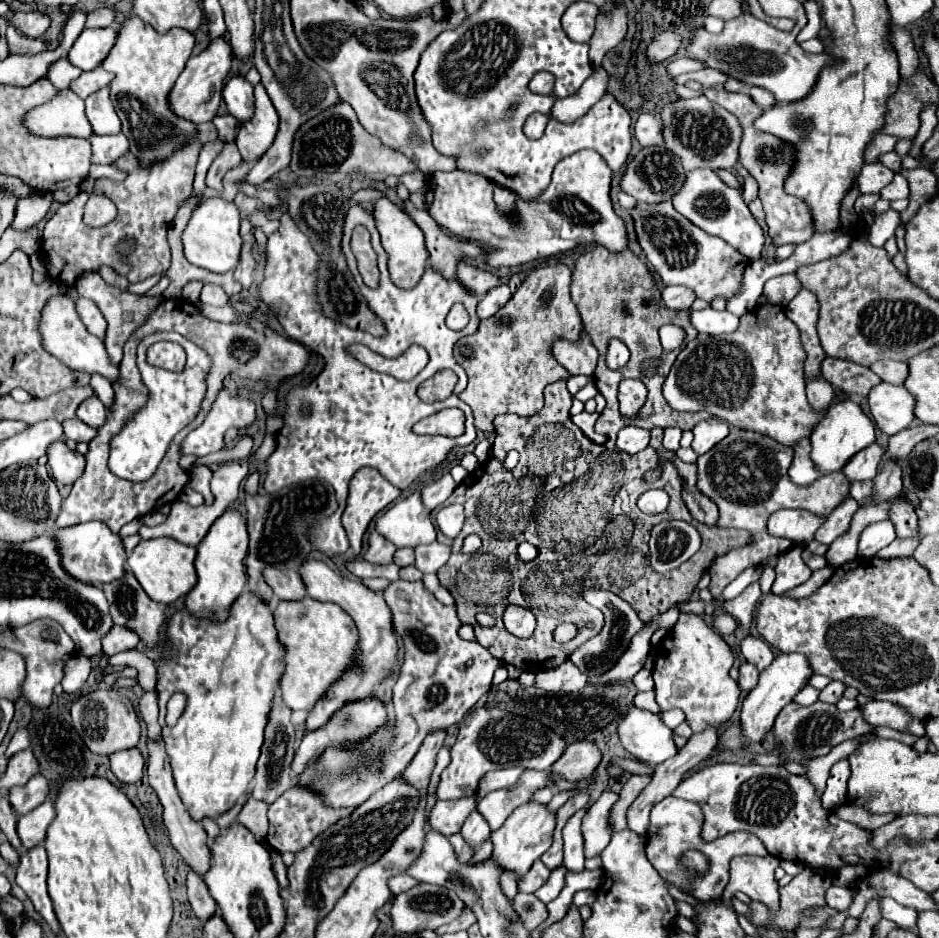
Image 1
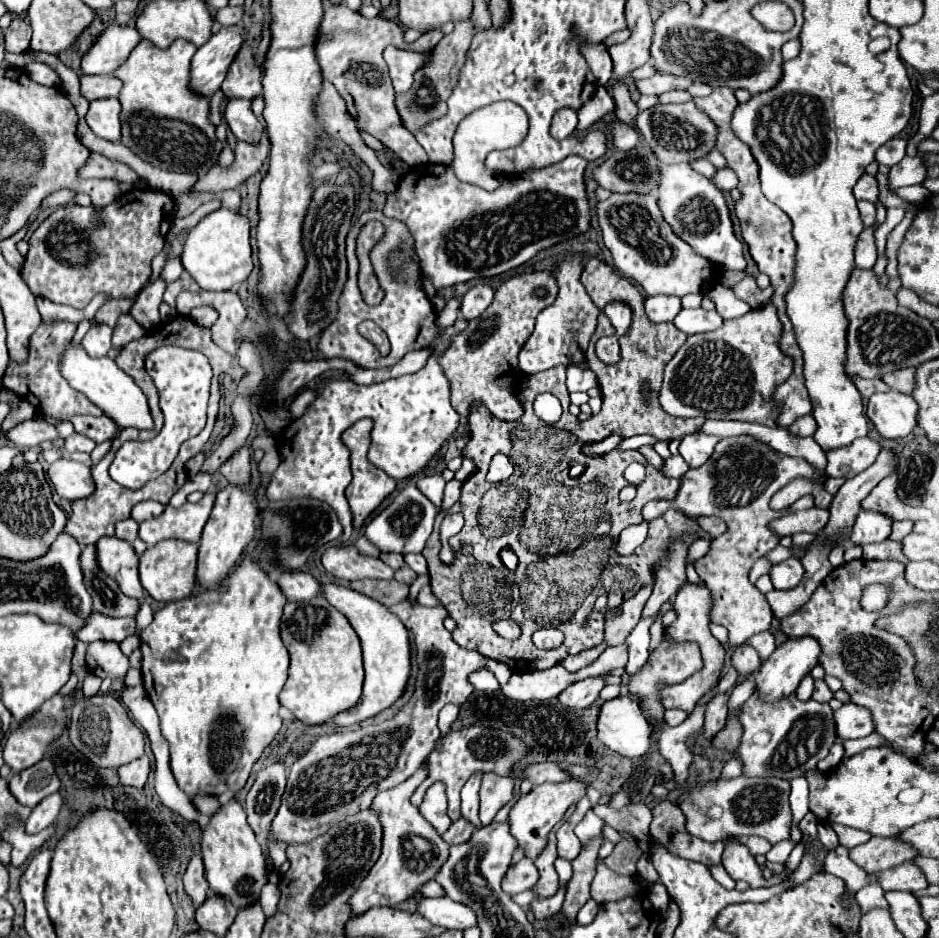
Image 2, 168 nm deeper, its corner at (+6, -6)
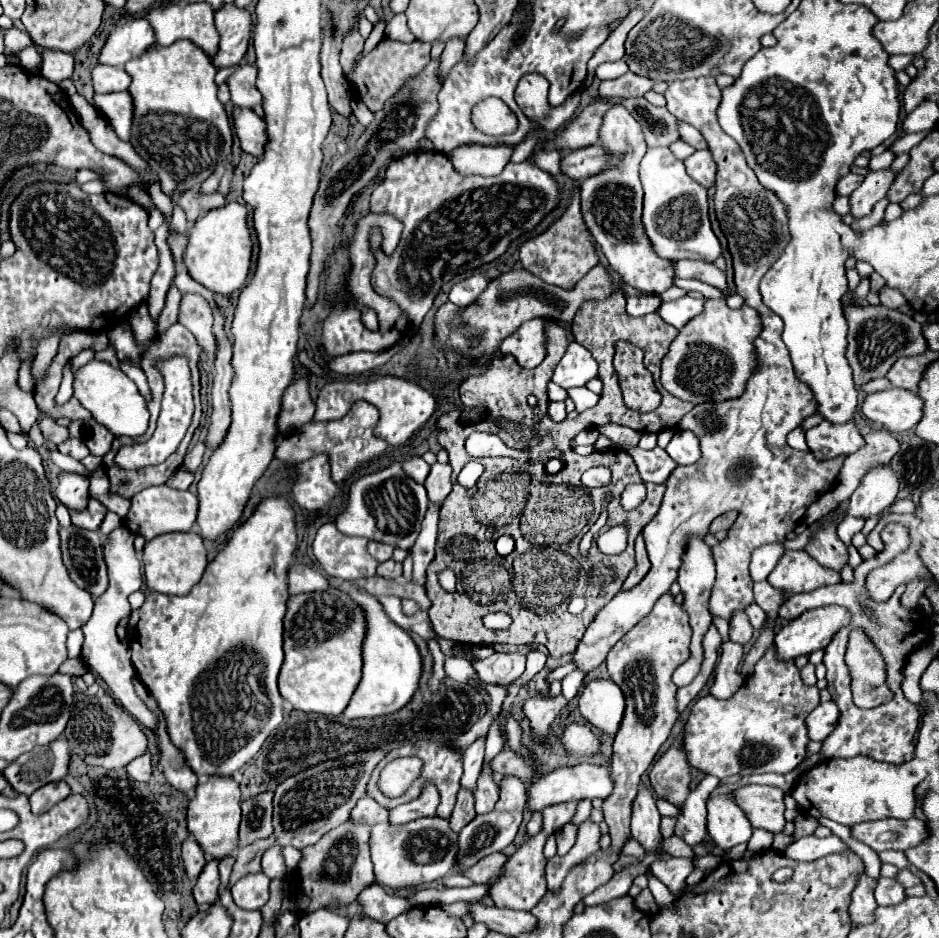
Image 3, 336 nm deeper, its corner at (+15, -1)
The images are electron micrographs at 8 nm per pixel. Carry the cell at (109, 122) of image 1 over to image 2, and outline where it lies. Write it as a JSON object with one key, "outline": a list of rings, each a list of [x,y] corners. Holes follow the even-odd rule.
{"outline":[[[117,97],[97,99],[91,103],[85,121],[99,137],[109,141],[119,141],[121,139],[119,113],[121,113],[121,103],[117,101]]]}

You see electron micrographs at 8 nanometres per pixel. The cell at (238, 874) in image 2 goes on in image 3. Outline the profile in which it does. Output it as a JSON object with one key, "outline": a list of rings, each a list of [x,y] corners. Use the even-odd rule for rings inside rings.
{"outline":[[[210,776],[208,782],[196,786],[196,798],[188,804],[188,830],[204,850],[208,860],[222,860],[234,856],[238,850],[240,830],[240,786],[232,778]]]}

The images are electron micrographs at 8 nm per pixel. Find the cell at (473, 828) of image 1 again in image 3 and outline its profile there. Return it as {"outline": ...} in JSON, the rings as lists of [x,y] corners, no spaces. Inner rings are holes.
{"outline":[[[476,740],[472,746],[466,748],[464,752],[464,774],[460,780],[460,786],[474,792],[476,790],[476,780],[482,770],[482,758],[484,758],[484,742],[486,740]]]}

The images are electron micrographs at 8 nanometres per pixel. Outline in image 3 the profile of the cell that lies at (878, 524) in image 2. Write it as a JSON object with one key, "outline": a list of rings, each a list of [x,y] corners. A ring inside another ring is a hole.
{"outline":[[[874,468],[864,476],[860,488],[850,496],[846,514],[852,518],[874,518],[892,502],[896,500],[898,494],[898,480],[892,468]]]}

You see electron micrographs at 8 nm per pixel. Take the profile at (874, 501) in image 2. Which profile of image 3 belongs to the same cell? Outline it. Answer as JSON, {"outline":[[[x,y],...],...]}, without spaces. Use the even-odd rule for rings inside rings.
{"outline":[[[874,430],[868,432],[864,436],[866,446],[848,456],[842,464],[842,470],[838,474],[838,482],[836,488],[832,490],[832,494],[836,494],[834,502],[832,502],[832,510],[838,508],[842,502],[846,502],[852,492],[860,486],[862,478],[876,466],[890,466],[892,456],[898,452],[898,440],[894,438],[894,434],[886,432],[886,430]]]}

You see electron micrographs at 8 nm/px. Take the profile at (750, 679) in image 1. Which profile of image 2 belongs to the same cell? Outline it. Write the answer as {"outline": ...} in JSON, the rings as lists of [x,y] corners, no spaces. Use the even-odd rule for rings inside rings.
{"outline":[[[747,643],[739,645],[733,653],[733,667],[739,671],[739,675],[751,675],[759,667],[759,663],[761,659],[757,657],[757,651]]]}

